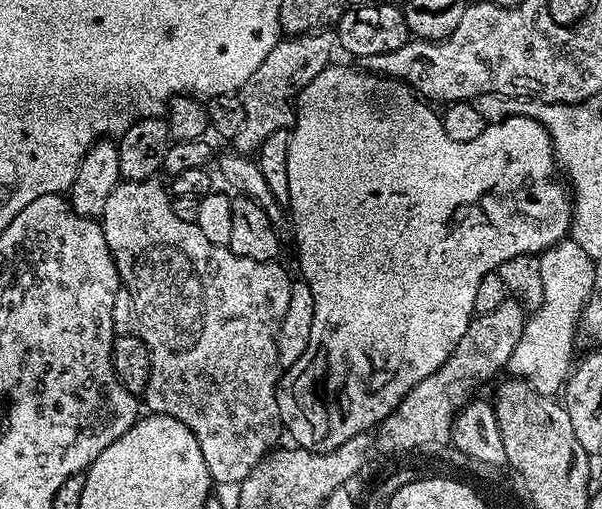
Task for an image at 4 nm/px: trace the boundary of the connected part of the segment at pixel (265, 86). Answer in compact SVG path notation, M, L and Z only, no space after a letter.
M280 40L273 52L261 60L261 68L249 76L243 85L241 97L245 104L245 124L233 140L236 151L244 155L254 155L262 142L269 140L273 132L288 129L295 121L295 107L301 91L326 66L332 65L331 50L325 43L315 40Z

